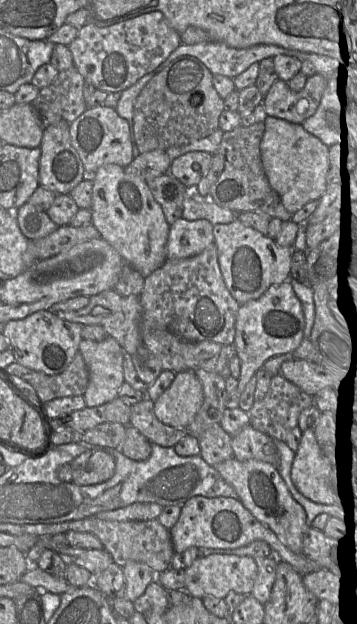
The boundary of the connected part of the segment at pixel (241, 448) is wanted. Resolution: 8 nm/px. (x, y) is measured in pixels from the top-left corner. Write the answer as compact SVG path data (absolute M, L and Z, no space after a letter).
M251 425L245 426L236 435L231 436L234 458L240 461L260 460L277 466L279 456L273 439Z

